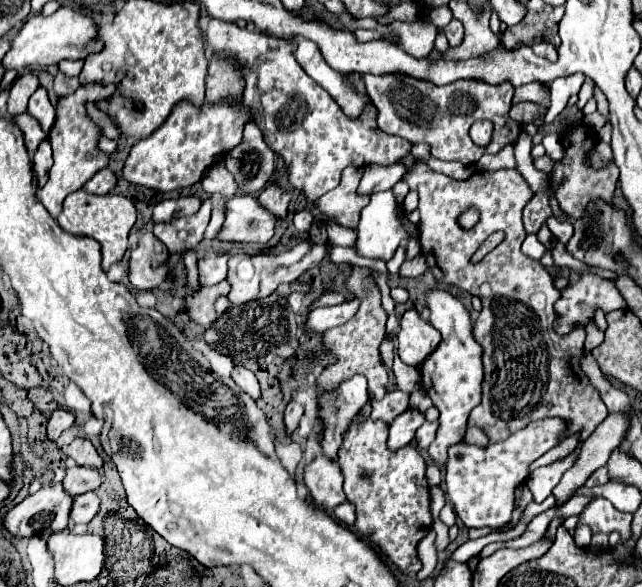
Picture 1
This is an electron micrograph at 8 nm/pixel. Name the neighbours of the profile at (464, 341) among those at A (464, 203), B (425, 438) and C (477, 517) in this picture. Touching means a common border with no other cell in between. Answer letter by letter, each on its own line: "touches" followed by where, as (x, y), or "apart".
A: touches (482, 374)
B: touches (435, 434)
C: touches (448, 449)

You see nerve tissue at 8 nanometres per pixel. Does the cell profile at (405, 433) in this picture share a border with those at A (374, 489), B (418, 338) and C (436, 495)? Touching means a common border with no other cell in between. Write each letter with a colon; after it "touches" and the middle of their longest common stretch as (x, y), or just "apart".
A: touches (388, 447)
B: apart
C: apart

